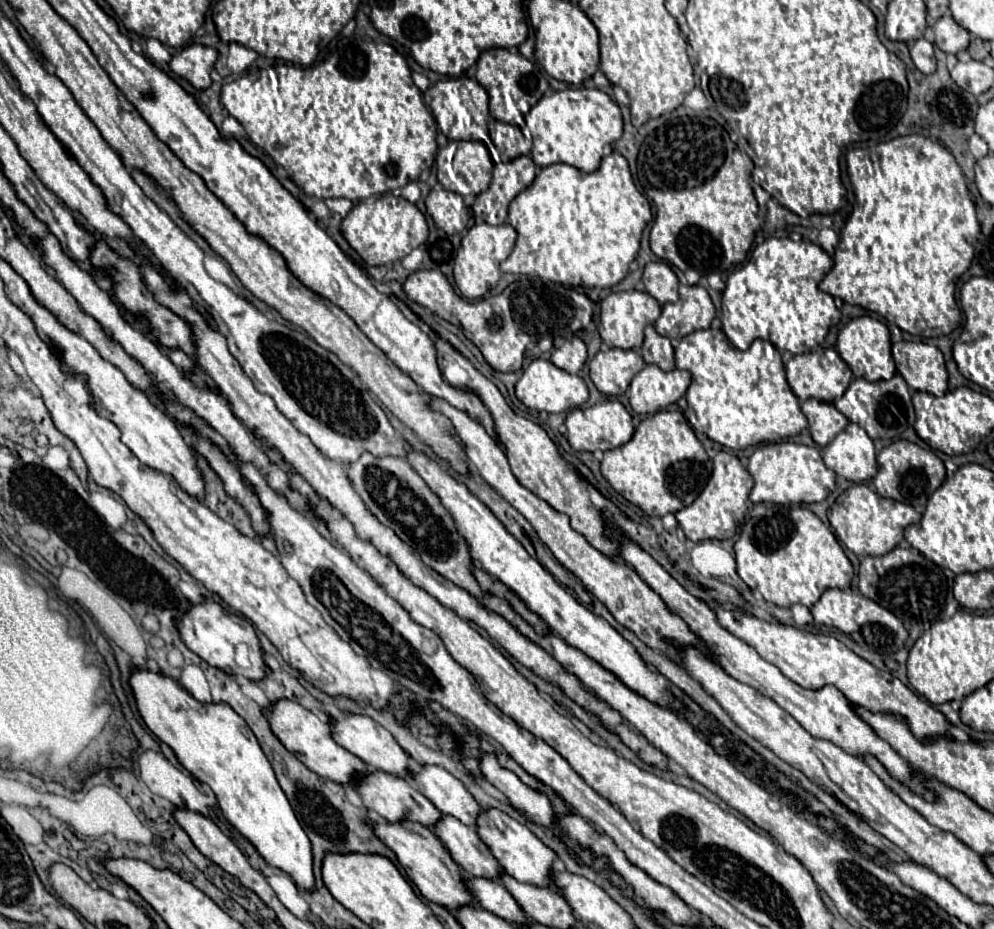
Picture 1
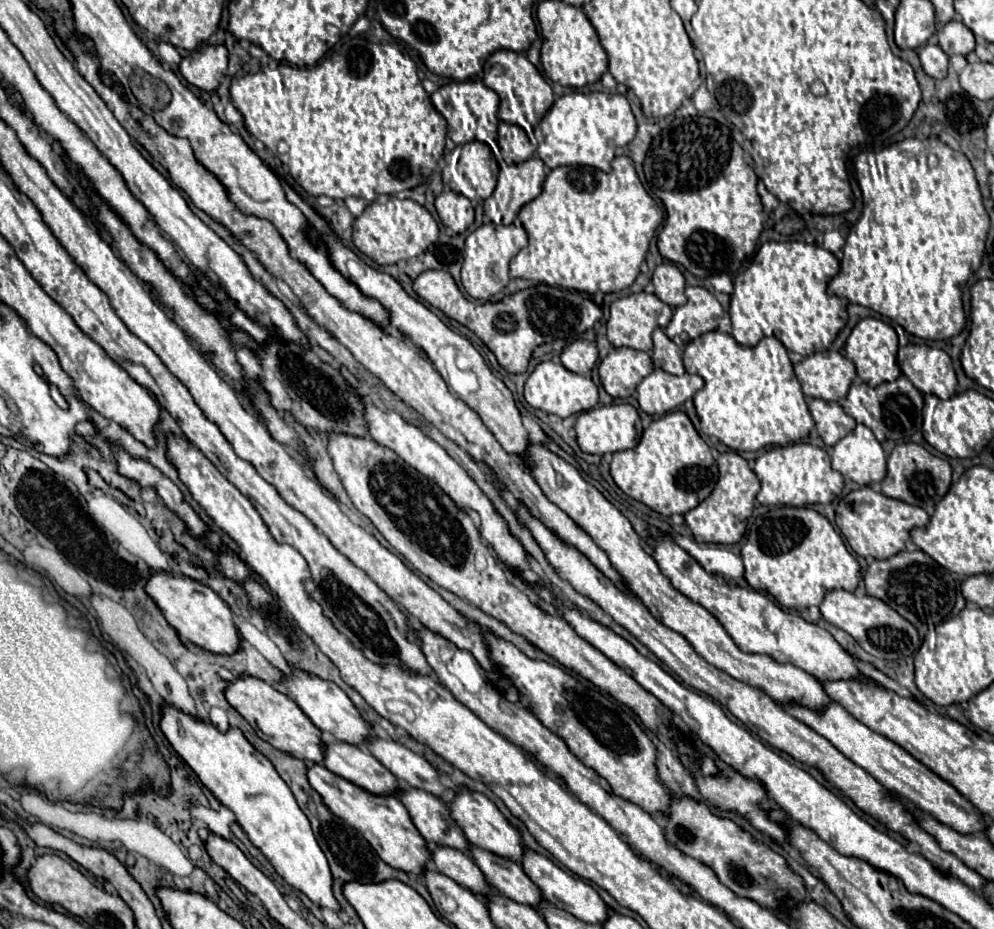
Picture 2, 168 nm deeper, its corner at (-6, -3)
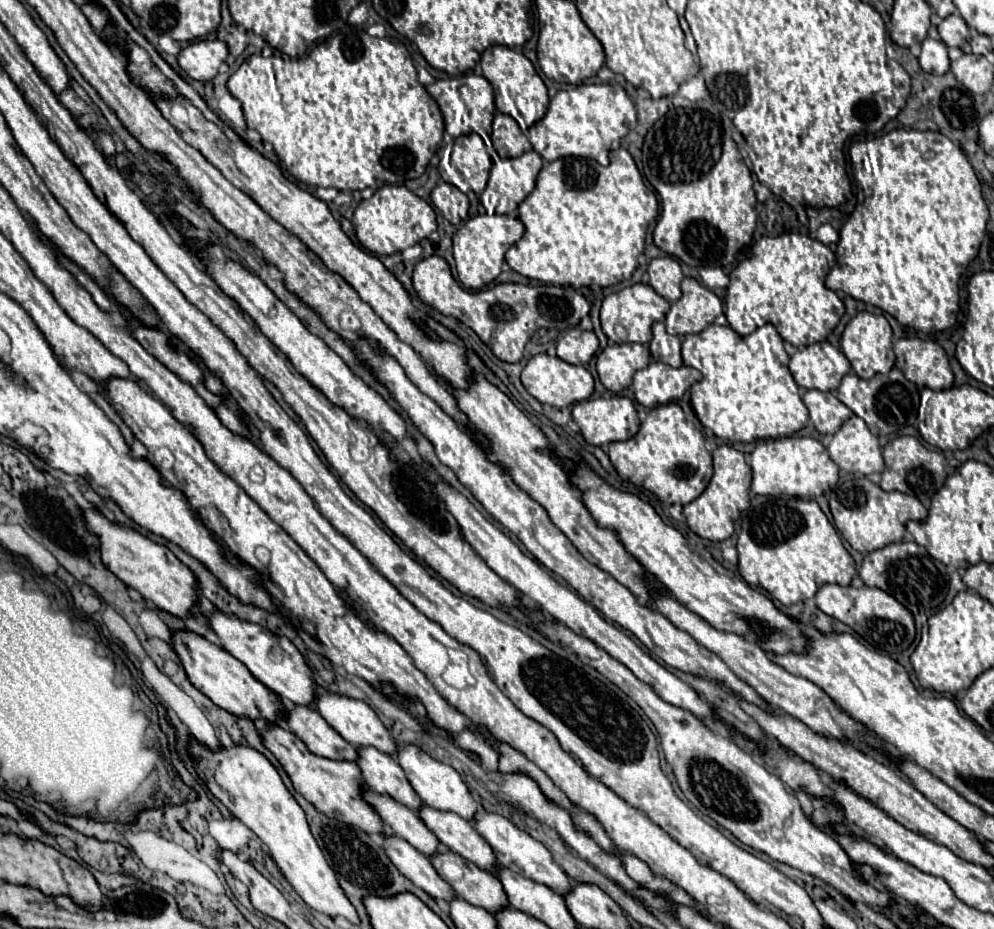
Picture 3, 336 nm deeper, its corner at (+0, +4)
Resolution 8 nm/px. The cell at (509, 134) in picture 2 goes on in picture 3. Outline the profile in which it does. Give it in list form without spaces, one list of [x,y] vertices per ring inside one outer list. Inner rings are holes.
[[[495,114],[491,139],[495,150],[502,158],[515,158],[532,150],[532,145],[520,130],[518,122],[509,115]]]

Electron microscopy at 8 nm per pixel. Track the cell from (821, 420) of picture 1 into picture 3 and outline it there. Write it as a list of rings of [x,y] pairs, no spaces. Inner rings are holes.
[[[806,390],[802,400],[810,412],[814,428],[820,434],[834,434],[852,414],[832,392]]]

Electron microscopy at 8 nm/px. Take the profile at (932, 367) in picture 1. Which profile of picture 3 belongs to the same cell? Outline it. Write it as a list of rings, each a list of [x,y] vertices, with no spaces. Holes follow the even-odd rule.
[[[905,337],[894,342],[894,354],[896,368],[900,368],[919,390],[944,390],[954,384],[948,356],[940,344],[918,337]]]

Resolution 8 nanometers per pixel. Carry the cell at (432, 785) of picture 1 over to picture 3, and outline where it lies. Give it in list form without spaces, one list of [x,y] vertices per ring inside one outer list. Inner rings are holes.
[[[328,692],[328,694],[318,694],[316,708],[318,708],[318,712],[324,716],[324,720],[326,720],[344,740],[348,740],[350,744],[354,744],[354,746],[366,744],[366,746],[378,748],[380,752],[386,752],[388,756],[394,756],[394,752],[398,752],[396,740],[390,736],[388,728],[380,722],[378,714],[376,714],[368,704],[364,704],[364,702],[360,702],[360,700],[352,700],[352,698],[346,698],[346,696]]]

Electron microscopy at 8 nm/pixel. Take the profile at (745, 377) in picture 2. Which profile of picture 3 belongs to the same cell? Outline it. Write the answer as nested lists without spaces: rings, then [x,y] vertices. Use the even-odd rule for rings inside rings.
[[[710,324],[700,334],[688,334],[682,342],[686,366],[702,372],[702,380],[690,388],[691,404],[700,424],[728,442],[754,442],[792,436],[808,422],[798,384],[794,382],[784,350],[784,340],[772,324],[764,324],[750,336],[738,336],[730,326]]]

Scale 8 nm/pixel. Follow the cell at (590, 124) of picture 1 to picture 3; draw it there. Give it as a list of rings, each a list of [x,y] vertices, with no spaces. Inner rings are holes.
[[[579,84],[569,90],[558,92],[550,100],[546,116],[530,126],[530,142],[546,162],[564,156],[582,156],[606,166],[612,142],[624,138],[634,126],[636,108],[622,86]]]

